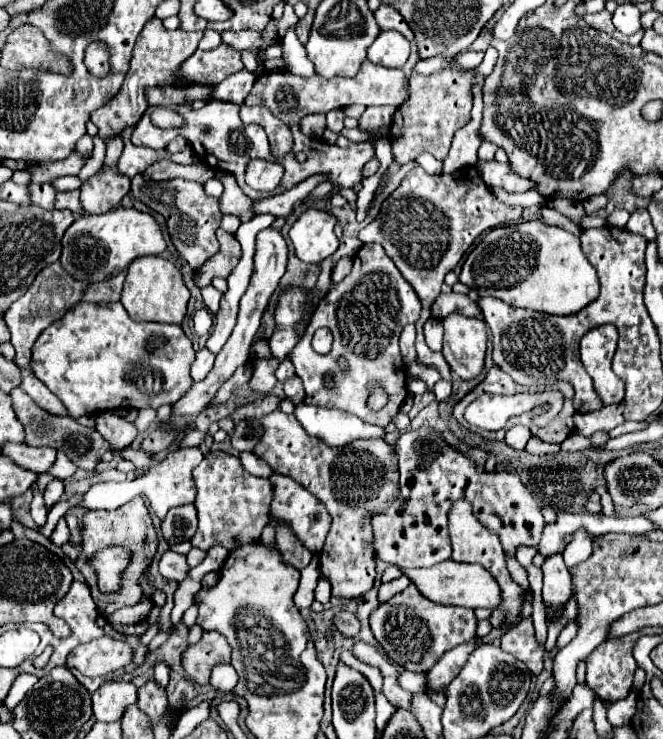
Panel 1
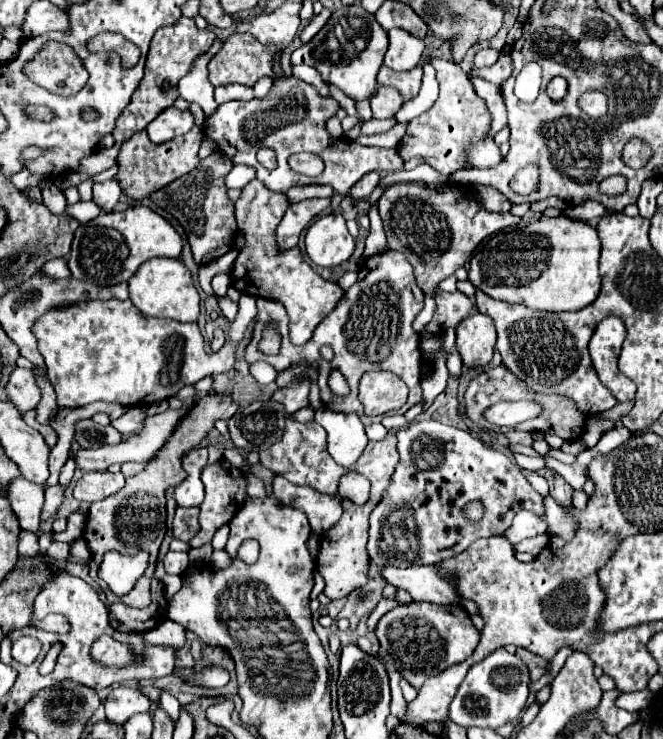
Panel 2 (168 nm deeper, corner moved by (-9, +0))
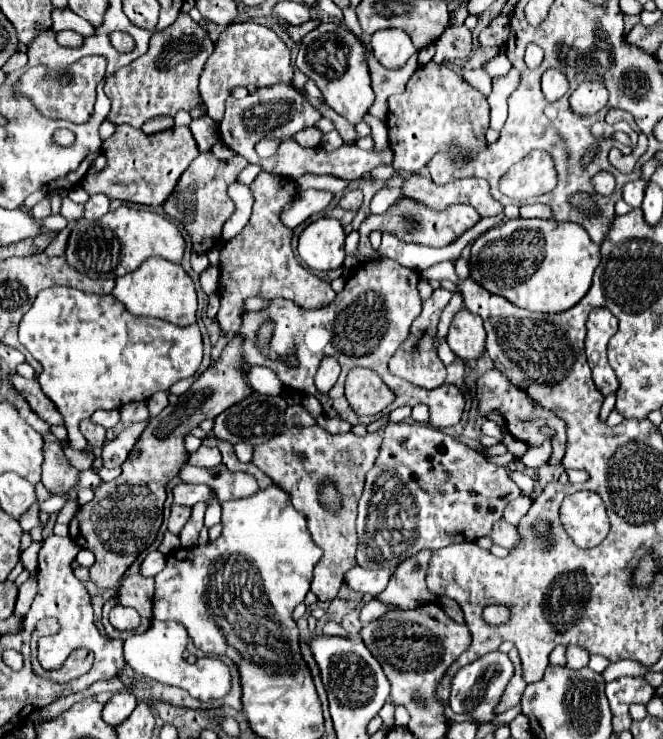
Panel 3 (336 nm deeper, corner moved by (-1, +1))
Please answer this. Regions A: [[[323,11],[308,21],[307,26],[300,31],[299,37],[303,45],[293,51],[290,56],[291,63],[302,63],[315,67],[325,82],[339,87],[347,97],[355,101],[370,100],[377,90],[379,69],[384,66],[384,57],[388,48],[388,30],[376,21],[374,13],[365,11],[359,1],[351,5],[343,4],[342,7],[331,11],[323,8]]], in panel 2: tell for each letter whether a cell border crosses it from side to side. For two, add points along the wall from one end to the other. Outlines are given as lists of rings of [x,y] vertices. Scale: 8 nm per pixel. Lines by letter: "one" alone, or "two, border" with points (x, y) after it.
A: two, border (332, 11), (324, 25), (303, 44)

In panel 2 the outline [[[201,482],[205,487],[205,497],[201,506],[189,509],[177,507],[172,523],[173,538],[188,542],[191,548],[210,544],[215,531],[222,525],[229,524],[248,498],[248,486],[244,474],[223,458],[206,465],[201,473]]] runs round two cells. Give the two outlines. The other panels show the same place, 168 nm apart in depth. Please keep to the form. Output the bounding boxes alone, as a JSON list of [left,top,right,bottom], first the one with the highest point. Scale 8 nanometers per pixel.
[[188,458,248,548],[173,507,200,542]]

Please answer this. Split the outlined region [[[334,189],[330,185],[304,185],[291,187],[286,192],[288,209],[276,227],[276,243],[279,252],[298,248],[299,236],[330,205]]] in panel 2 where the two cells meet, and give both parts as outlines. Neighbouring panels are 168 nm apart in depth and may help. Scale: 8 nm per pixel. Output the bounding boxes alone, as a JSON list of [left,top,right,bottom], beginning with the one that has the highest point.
[[286,185,334,206],[276,198,330,252]]

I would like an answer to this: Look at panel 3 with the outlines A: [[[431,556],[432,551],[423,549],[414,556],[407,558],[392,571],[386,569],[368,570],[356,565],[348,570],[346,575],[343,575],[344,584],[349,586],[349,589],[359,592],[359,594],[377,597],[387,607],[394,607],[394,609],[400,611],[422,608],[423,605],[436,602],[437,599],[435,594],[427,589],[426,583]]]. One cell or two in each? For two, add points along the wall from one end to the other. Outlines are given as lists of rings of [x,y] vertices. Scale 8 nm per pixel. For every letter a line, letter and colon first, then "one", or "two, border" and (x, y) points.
A: two, border (392, 571), (386, 585), (375, 596)

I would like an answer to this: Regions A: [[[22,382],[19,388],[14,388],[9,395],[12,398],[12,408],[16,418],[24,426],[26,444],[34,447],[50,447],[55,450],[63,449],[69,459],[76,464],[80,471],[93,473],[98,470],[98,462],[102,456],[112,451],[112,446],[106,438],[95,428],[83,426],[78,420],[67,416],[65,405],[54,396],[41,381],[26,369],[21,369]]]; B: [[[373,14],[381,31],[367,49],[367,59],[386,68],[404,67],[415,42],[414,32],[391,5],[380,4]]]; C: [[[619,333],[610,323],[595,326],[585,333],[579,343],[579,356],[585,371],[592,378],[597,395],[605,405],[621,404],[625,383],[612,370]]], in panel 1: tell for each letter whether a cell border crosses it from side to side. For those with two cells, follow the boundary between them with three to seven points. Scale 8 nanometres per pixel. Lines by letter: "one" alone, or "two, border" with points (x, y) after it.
A: two, border (19, 388), (47, 412), (66, 416)
B: two, border (381, 30), (393, 29), (411, 43)
C: one

